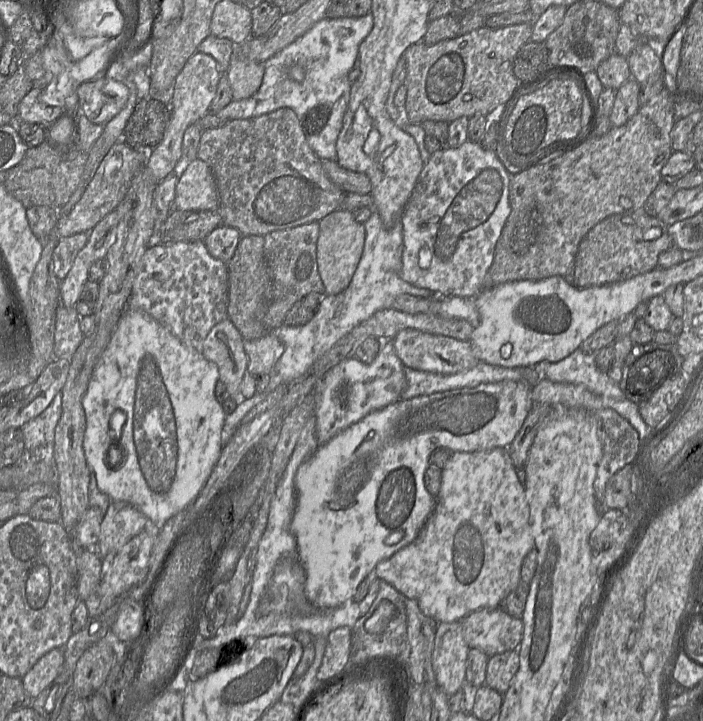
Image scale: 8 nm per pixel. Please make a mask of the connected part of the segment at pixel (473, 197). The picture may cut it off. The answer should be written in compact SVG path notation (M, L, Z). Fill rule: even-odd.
M467 140L458 148L444 146L442 149L433 153L428 163L424 165L400 217L400 224L403 232L401 278L416 287L429 290L437 297L475 298L483 290L484 279L494 260L497 241L510 214L510 179L511 176L507 173L506 168L498 159L495 150L486 149L481 143Z

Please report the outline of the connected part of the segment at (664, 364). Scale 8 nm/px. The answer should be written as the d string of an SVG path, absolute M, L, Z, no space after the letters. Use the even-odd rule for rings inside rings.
M651 341L646 344L634 344L622 365L622 377L618 383L625 397L639 404L650 396L666 380L682 372L684 358L679 354L674 344L659 344Z

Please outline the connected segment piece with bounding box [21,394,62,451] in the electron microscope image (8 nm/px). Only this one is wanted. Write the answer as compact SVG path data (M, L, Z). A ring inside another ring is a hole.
M57 394L50 405L37 417L21 427L25 451L52 448L55 428L62 413L61 394Z

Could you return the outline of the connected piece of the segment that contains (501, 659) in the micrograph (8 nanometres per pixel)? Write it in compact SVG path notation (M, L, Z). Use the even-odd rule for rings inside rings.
M510 650L489 657L485 685L504 694L519 669L518 650Z

